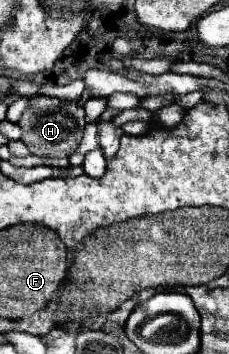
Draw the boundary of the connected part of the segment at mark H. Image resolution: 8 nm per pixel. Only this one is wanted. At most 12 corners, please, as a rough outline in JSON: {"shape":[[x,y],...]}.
{"shape":[[35,96],[17,122],[35,156],[77,152],[85,112]]}

